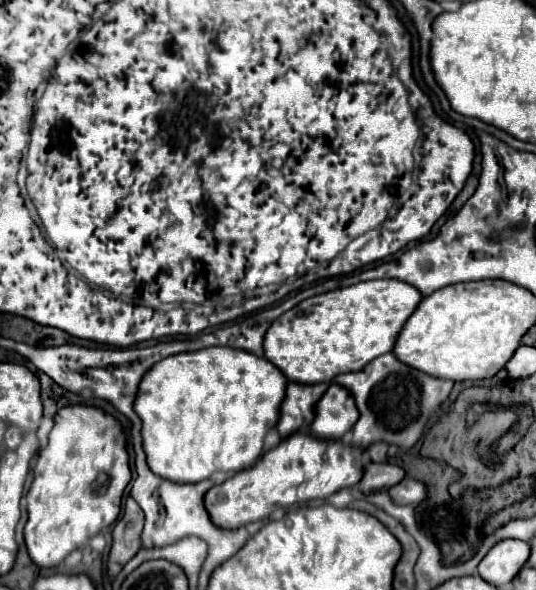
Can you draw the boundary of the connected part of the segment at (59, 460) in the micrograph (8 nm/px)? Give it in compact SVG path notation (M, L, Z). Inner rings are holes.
M86 405L60 409L54 417L50 441L46 449L40 451L38 463L34 467L34 483L26 495L28 523L24 527L24 539L32 563L38 567L56 567L74 549L84 547L90 537L110 527L120 515L122 493L130 483L130 477L126 439L122 435L120 423L112 415Z

